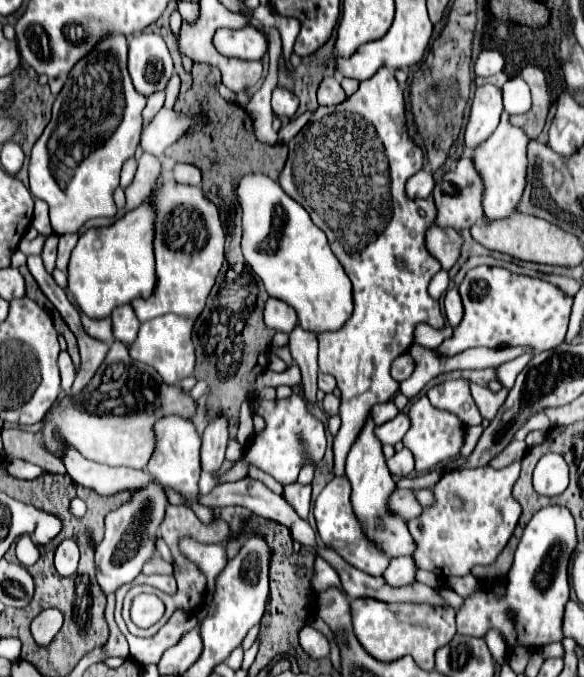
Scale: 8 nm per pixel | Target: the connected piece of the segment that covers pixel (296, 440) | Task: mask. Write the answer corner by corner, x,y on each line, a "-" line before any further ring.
293,394
291,398
273,400
273,402
257,400
255,412
265,418
265,424
267,424
265,430
251,440
251,446
245,452
245,458
239,460
229,472
225,472
223,476
213,476
213,474
203,472
199,478
199,492
201,494
209,494
221,482
235,482
235,480
245,478
247,476
247,464
255,464
263,472
269,472
281,484
293,484
307,458
313,462
319,462
323,458
323,454
325,454
325,428
311,414
303,396

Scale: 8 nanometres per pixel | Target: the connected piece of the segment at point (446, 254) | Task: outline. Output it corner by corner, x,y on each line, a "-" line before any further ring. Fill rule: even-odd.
433,226
429,228
429,232
425,232
425,246
429,248
429,254
441,262
443,270
449,270
457,262
461,244
463,238
453,228

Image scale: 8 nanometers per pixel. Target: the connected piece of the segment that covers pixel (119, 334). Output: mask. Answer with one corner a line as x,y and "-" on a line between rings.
131,304
117,306
111,312
111,320
113,320
113,336
115,336
115,340
121,340
123,344
131,344
137,338
139,320
133,314

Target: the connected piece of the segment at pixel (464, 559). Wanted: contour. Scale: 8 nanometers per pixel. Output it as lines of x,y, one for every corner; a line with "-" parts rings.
515,460
501,470
485,466
443,474
431,488
435,502
429,508
423,508
421,516
407,522
409,534
417,544
411,556
417,568
429,570
437,578
447,580
449,576
469,574
473,566
493,564
509,542
521,516
521,504
511,496
519,470
521,460

